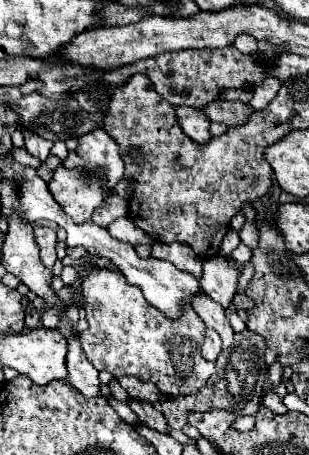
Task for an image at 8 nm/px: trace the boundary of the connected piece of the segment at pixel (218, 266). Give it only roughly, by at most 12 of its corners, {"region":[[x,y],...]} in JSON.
{"region":[[223,256],[203,264],[201,290],[227,310],[241,272]]}

